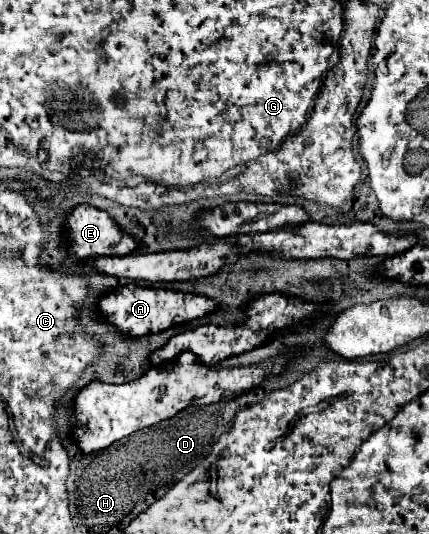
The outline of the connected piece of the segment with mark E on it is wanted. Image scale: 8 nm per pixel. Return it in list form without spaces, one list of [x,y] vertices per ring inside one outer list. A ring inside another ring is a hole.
[[[80,204],[68,216],[68,230],[70,230],[70,252],[78,258],[100,258],[100,256],[126,256],[138,248],[138,242],[124,232],[116,220],[98,208]]]

